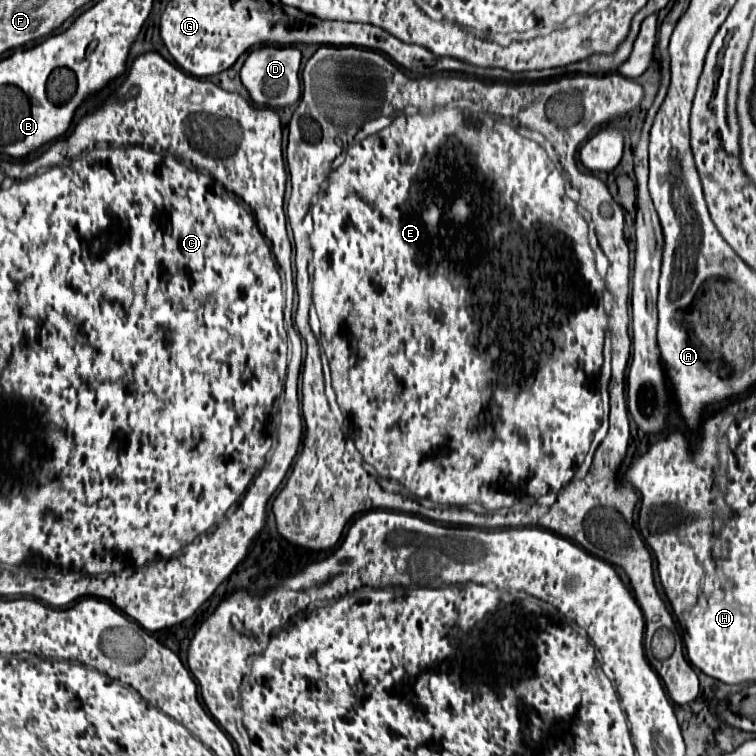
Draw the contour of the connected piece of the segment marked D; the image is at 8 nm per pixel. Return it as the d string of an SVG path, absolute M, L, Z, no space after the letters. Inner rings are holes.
M258 46L252 50L252 54L248 54L242 70L240 70L240 78L244 88L250 94L250 100L256 106L264 106L264 108L286 108L292 106L300 100L300 60L302 54L298 48L276 48L276 46Z

